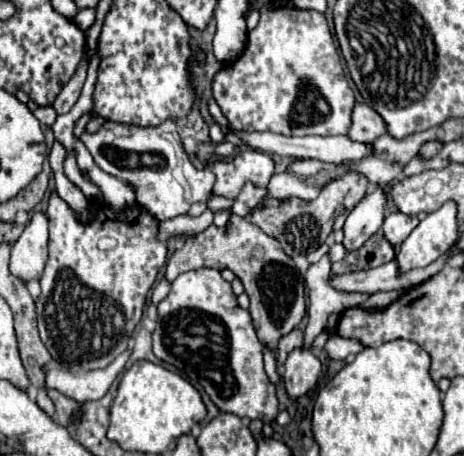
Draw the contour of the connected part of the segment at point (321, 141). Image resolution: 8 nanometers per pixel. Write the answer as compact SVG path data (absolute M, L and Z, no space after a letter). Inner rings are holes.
M237 133L249 147L265 151L265 153L277 153L277 155L289 155L289 157L301 157L301 159L319 159L327 163L345 163L345 161L357 161L371 153L369 145L355 143L347 139L347 135L335 135L335 137L285 137L277 133Z

